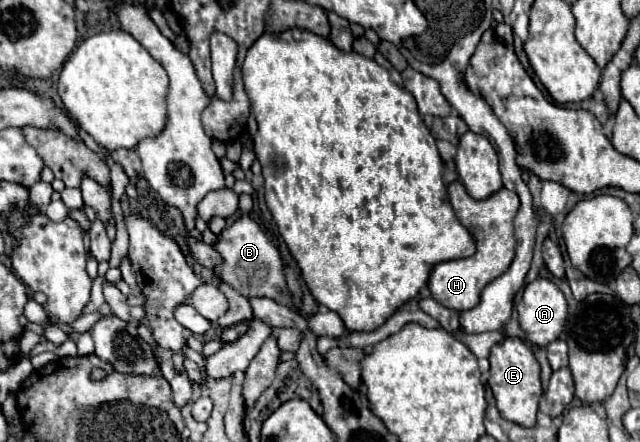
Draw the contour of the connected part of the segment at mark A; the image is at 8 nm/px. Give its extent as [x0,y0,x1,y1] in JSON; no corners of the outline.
[517,278,567,346]

